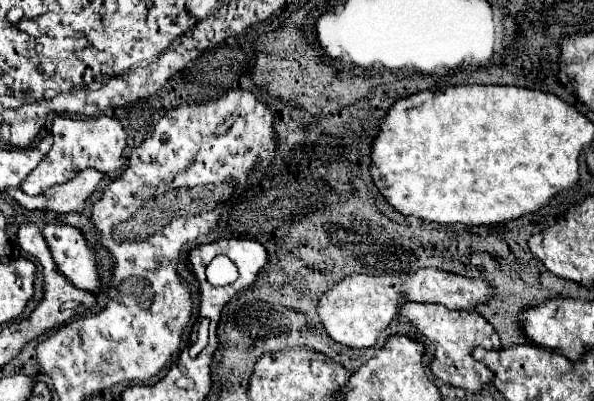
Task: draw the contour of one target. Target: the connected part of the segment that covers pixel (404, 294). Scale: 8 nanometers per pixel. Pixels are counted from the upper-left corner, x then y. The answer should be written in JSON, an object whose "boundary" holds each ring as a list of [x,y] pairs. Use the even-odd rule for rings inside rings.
{"boundary":[[[419,269],[407,275],[351,273],[319,297],[317,315],[329,337],[337,343],[351,349],[365,349],[377,343],[379,333],[399,315],[399,305],[405,301],[443,303],[447,309],[475,309],[477,303],[483,303],[489,297],[493,297],[489,283],[465,279],[441,269]]]}

